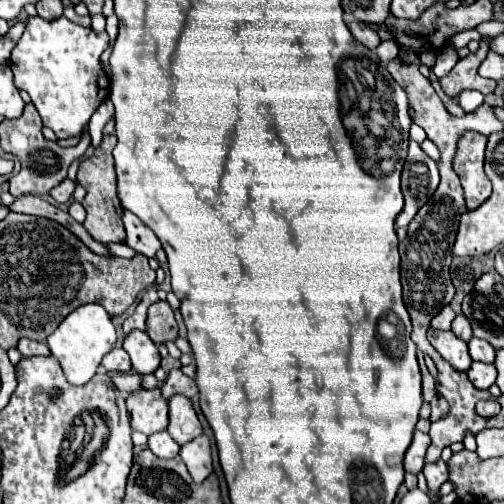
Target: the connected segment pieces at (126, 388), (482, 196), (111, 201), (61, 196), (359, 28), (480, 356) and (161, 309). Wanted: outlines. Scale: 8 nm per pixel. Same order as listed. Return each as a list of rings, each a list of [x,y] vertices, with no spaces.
[[[117,374],[111,378],[111,382],[115,384],[117,390],[131,394],[141,388],[141,374]]]
[[[465,132],[457,142],[453,158],[453,170],[461,178],[465,202],[469,210],[475,210],[491,196],[491,180],[483,172],[487,136],[479,132]]]
[[[103,136],[101,146],[95,150],[91,158],[79,164],[79,172],[77,172],[77,182],[87,190],[87,196],[81,202],[81,206],[87,212],[87,218],[83,224],[87,226],[91,236],[95,240],[103,240],[103,244],[125,242],[125,228],[121,222],[123,208],[117,198],[117,178],[115,178],[115,166],[113,166],[113,156],[111,156],[115,144],[117,144],[115,136]]]
[[[67,178],[67,180],[63,180],[59,186],[53,188],[53,198],[55,198],[59,204],[61,204],[61,202],[69,202],[73,190],[75,190],[75,182],[71,182],[71,180]]]
[[[359,20],[349,22],[349,30],[351,30],[351,34],[353,34],[361,44],[365,44],[365,46],[371,48],[371,50],[377,48],[377,44],[381,42],[379,36],[377,36],[377,32],[375,32],[371,26],[367,26],[367,24],[359,22]]]
[[[471,338],[469,354],[477,362],[487,362],[487,364],[495,362],[495,348],[489,346],[489,342],[483,342],[481,338]]]
[[[157,302],[149,308],[147,334],[155,340],[155,344],[163,344],[177,338],[177,320],[173,310],[169,308],[169,302]]]

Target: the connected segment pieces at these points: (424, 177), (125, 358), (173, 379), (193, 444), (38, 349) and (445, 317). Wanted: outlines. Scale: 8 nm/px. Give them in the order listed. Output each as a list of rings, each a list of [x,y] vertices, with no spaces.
[[[417,142],[409,144],[409,154],[401,174],[401,190],[405,196],[405,208],[397,216],[395,224],[399,228],[409,226],[419,208],[423,208],[439,184],[439,170],[435,160],[431,160]]]
[[[113,348],[105,358],[103,358],[103,366],[109,372],[129,372],[131,370],[131,360],[129,354],[123,348]]]
[[[171,370],[161,388],[161,394],[165,400],[169,400],[173,394],[183,394],[187,398],[193,398],[195,394],[199,394],[199,388],[197,388],[195,380],[185,376],[181,370]]]
[[[201,434],[199,438],[183,444],[179,456],[187,464],[195,482],[203,482],[213,472],[211,446],[209,446],[209,438],[205,434]]]
[[[27,338],[19,340],[17,350],[19,350],[23,356],[27,356],[27,358],[31,358],[31,356],[49,356],[49,354],[51,354],[51,352],[49,352],[49,346],[47,346],[45,342],[35,342],[35,340],[27,340]]]
[[[445,306],[445,308],[433,318],[431,326],[433,326],[433,328],[439,328],[439,330],[449,330],[453,318],[455,318],[455,312],[451,310],[451,306]]]

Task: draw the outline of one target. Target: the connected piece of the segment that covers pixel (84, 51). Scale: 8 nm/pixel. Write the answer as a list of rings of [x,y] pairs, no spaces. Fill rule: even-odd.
[[[33,16],[27,20],[27,28],[13,48],[9,66],[13,70],[13,84],[19,90],[25,90],[31,96],[33,106],[37,108],[41,120],[45,126],[49,126],[57,138],[71,138],[85,130],[91,114],[101,106],[101,102],[109,96],[109,78],[103,72],[101,66],[101,54],[109,48],[111,40],[107,32],[97,34],[93,28],[85,28],[79,24],[73,24],[65,16],[57,20],[43,20],[39,16]]]

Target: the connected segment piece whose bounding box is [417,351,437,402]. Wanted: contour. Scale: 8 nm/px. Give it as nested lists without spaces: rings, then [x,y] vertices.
[[[421,351],[417,353],[417,360],[421,374],[423,374],[423,400],[425,400],[425,402],[431,402],[431,400],[437,396],[437,392],[435,392],[435,380],[433,380],[433,376],[429,374],[427,366],[425,366],[424,354]]]

